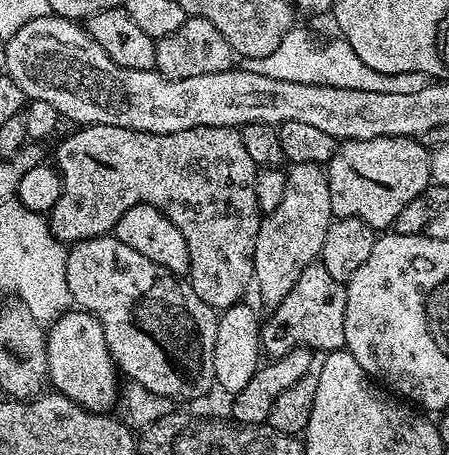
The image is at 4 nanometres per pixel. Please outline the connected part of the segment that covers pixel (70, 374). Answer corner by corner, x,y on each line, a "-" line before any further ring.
70,309
49,324
46,331
46,360
48,361
48,383
57,394
76,401
84,409
100,411
103,413
111,410
110,406
120,399
120,372
114,358
110,356
108,345
104,341
104,329
95,315
81,309

